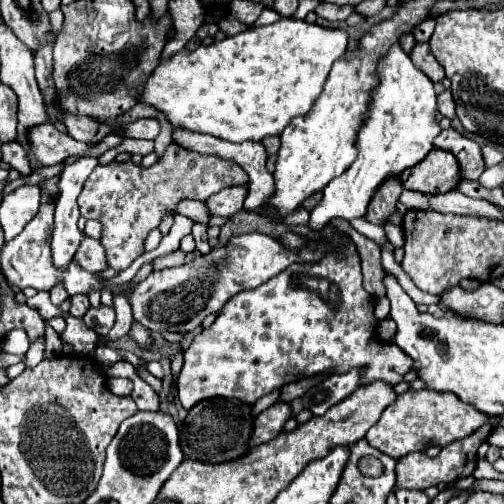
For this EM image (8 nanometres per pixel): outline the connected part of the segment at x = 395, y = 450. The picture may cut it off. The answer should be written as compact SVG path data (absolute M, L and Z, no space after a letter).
M430 388L408 390L400 394L396 404L388 406L380 420L368 430L366 440L392 458L400 458L408 452L426 450L426 446L448 446L454 440L466 438L476 432L488 418L472 404L462 402L456 394L436 392Z

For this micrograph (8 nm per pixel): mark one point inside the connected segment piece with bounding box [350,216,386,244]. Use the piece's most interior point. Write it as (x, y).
(373, 232)

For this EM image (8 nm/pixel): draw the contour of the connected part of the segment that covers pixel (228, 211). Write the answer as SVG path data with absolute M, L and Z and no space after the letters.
M232 186L228 190L212 194L206 200L206 208L208 208L210 216L224 216L224 218L228 218L228 216L236 214L242 208L246 194L248 194L248 186Z

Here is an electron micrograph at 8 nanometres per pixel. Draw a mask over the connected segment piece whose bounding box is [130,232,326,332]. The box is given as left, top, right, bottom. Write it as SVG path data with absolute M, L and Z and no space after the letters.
M242 234L226 242L226 246L212 248L208 254L196 256L192 262L178 268L152 272L130 294L134 318L154 332L190 332L202 324L202 320L214 312L220 312L226 300L242 290L252 290L274 274L288 268L292 262L316 262L324 256L326 246L306 248L296 252L280 246L278 240L266 234Z

